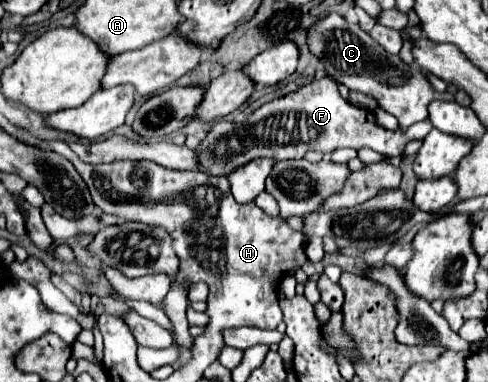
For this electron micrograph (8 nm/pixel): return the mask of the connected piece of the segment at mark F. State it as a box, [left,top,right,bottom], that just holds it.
[195,79,433,177]

